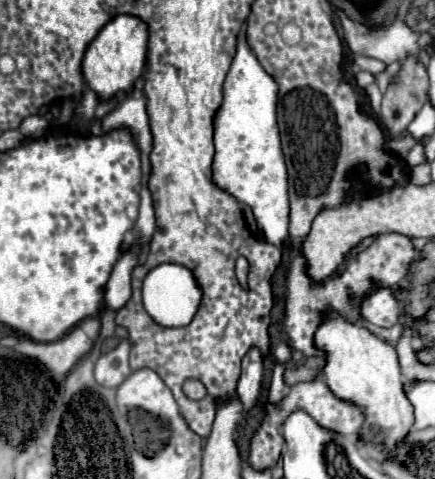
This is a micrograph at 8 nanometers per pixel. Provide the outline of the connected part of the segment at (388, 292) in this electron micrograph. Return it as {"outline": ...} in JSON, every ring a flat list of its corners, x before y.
{"outline":[[382,288,376,290,372,296,368,296,362,302,362,318,368,320,370,324,382,326,382,328,392,328,398,322,400,316,400,304,392,296,394,288]]}

